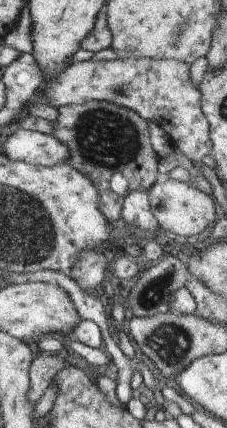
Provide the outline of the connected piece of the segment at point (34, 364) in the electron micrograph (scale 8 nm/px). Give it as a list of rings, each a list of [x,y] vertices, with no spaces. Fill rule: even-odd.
[[[40,353],[30,361],[28,366],[28,395],[26,398],[31,405],[34,405],[45,389],[50,385],[53,378],[66,368],[75,368],[58,354]]]

